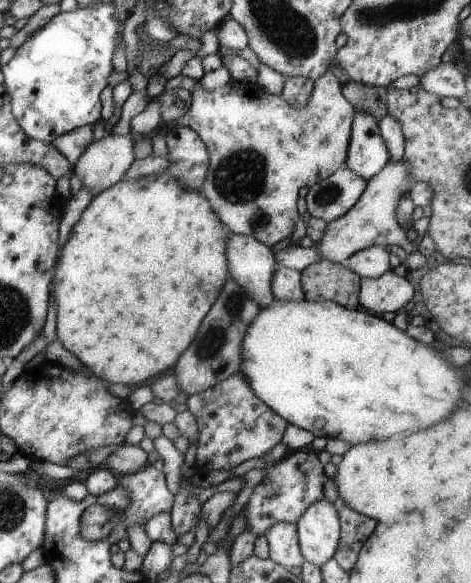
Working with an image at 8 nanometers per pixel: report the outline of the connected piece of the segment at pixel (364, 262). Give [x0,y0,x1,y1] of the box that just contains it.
[349,247,390,278]

